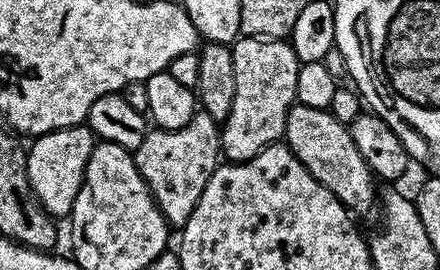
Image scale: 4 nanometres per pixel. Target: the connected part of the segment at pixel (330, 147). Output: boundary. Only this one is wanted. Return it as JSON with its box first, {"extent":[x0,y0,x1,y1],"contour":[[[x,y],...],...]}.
{"extent":[282,103,377,214],"contour":[[[299,103],[292,105],[286,117],[282,141],[290,151],[294,151],[302,167],[306,167],[306,171],[310,171],[310,175],[314,175],[314,179],[318,179],[318,183],[330,190],[353,214],[368,213],[375,205],[377,208],[377,178],[372,176],[358,147],[354,147],[348,126],[338,123],[332,112]]]}

